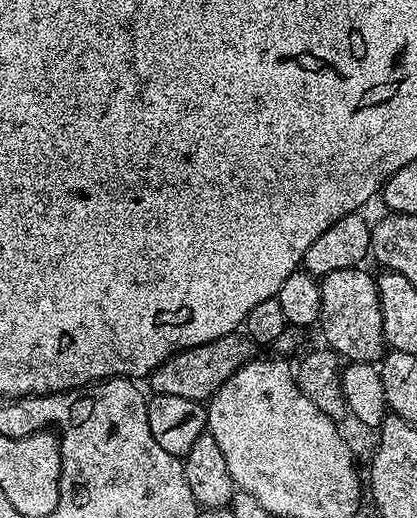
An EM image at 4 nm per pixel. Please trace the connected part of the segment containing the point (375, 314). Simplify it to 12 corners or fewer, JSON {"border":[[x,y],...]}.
{"border":[[367,268],[320,282],[318,329],[345,362],[386,352],[376,277]]}

